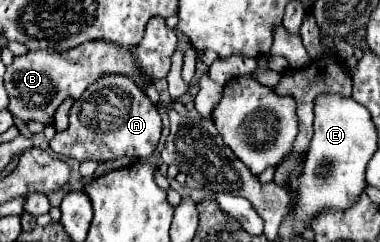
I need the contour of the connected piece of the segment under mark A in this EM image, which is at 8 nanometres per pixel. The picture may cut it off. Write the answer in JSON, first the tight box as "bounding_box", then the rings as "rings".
{"bounding_box":[51,74,161,164],"rings":[[[105,74],[97,78],[85,94],[73,102],[69,112],[69,126],[57,132],[51,140],[51,150],[75,158],[79,162],[93,160],[97,164],[133,156],[137,160],[149,158],[161,138],[161,114],[149,96],[123,74]]]}

